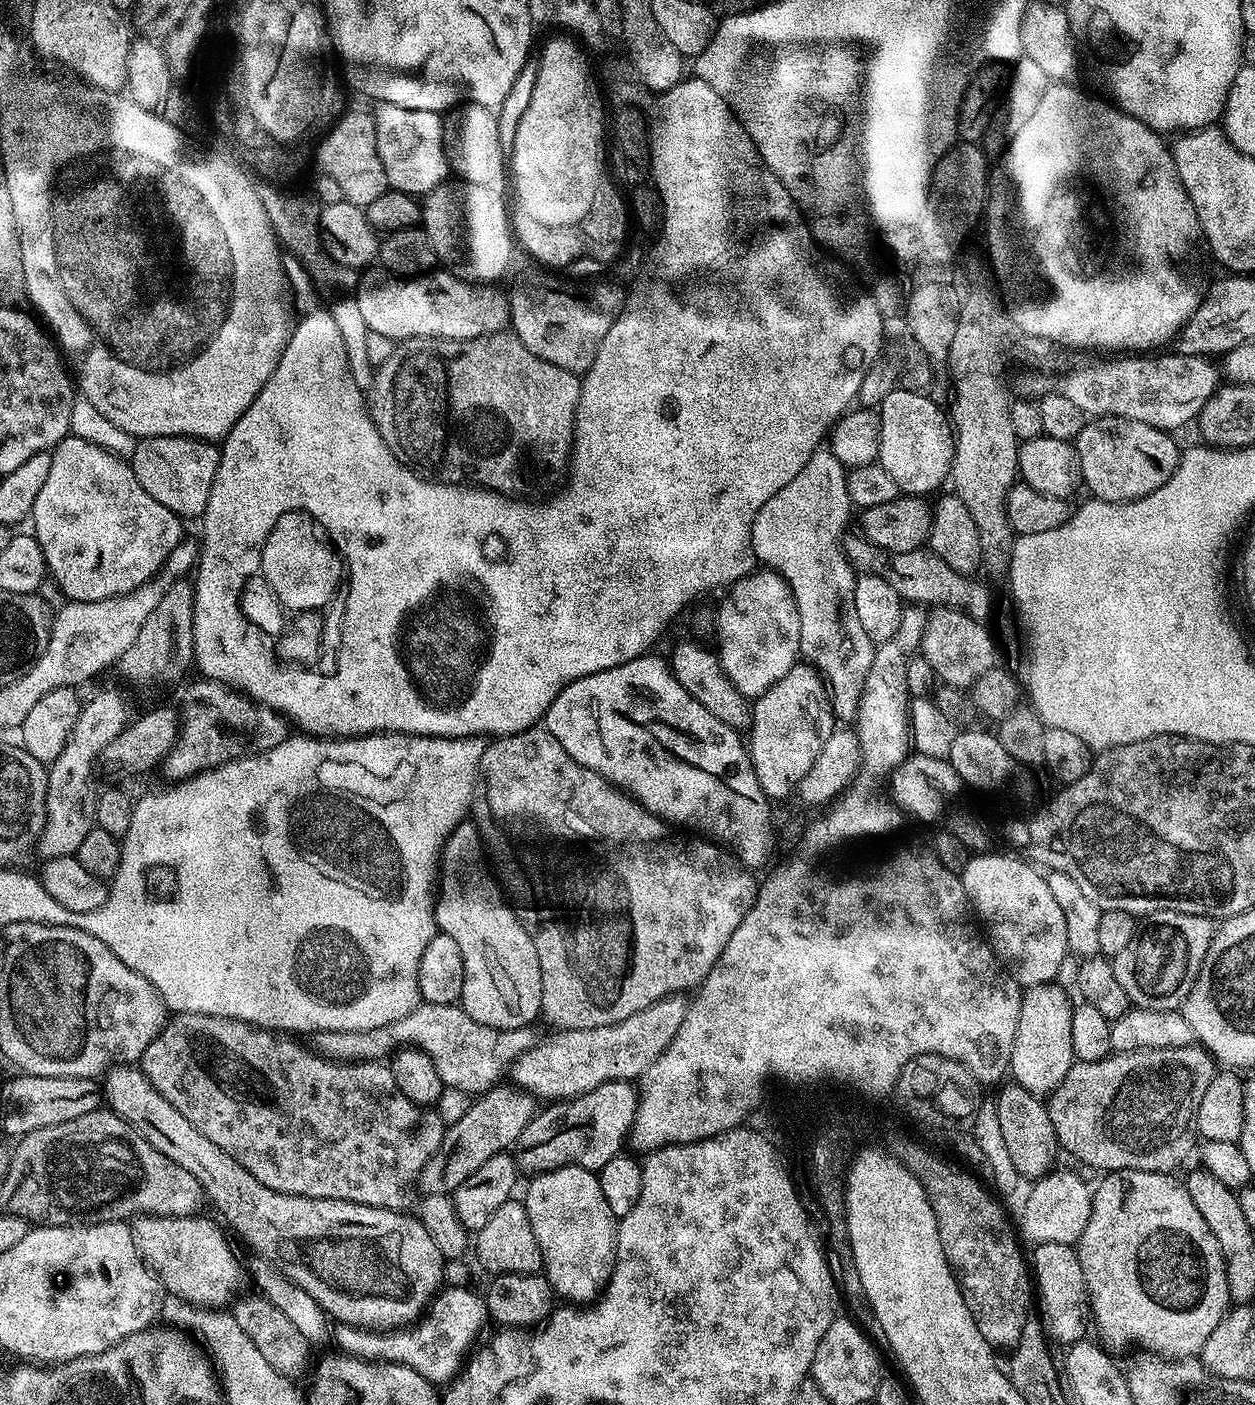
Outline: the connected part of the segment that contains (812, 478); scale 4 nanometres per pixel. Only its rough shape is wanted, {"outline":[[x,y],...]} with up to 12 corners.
{"outline":[[821,446],[762,510],[752,554],[790,586],[800,656],[855,721],[876,645],[840,549],[854,505]]}

